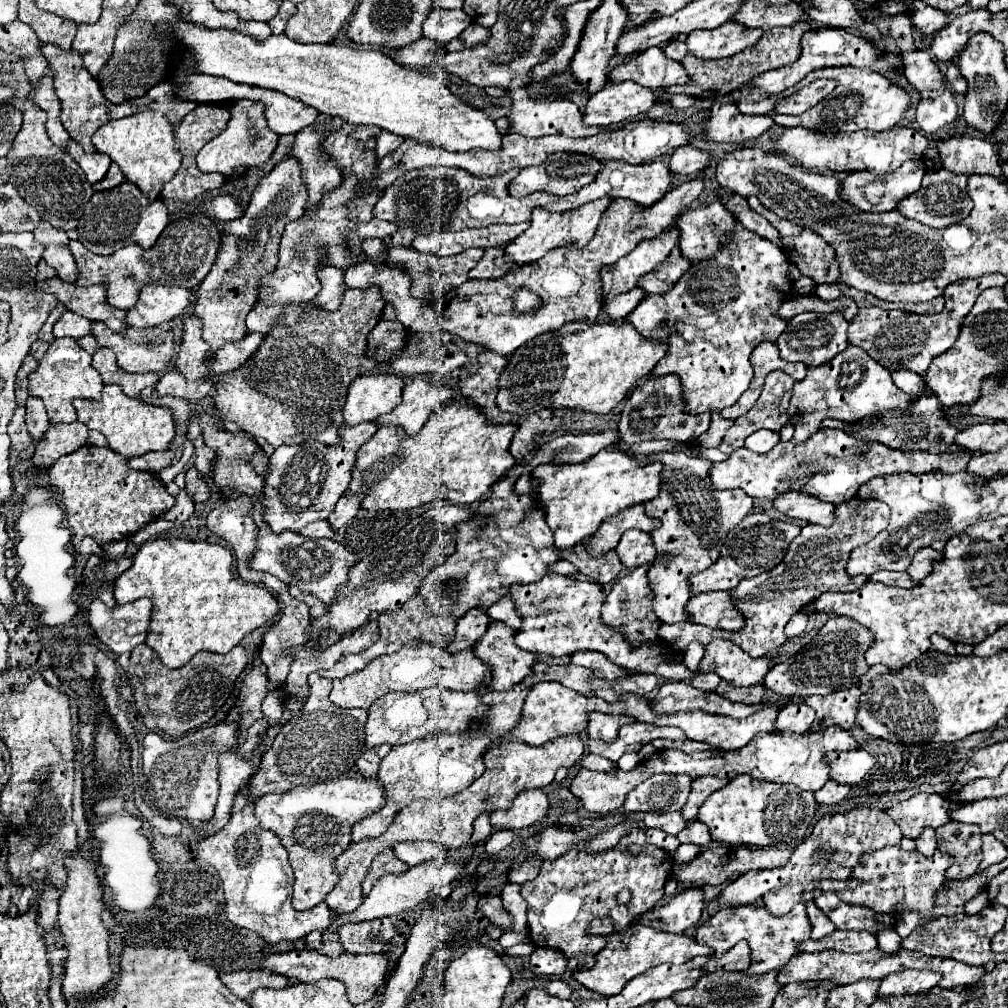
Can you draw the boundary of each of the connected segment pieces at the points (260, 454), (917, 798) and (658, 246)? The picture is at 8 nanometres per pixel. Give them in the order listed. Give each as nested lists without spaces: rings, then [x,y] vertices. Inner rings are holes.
[[[258,448],[258,450],[254,452],[250,464],[252,464],[252,468],[256,470],[256,474],[260,474],[262,478],[266,478],[266,476],[270,474],[270,458],[268,458],[268,454],[266,454],[262,448]]]
[[[914,794],[886,810],[888,816],[900,826],[906,838],[916,838],[922,828],[940,828],[950,822],[946,812],[946,798],[940,794]]]
[[[676,228],[664,230],[664,234],[658,234],[656,238],[650,238],[648,242],[640,242],[636,250],[622,256],[614,266],[602,266],[600,268],[602,298],[610,300],[618,294],[636,288],[636,282],[642,274],[648,274],[668,258],[670,250],[678,242],[678,236],[680,232]]]

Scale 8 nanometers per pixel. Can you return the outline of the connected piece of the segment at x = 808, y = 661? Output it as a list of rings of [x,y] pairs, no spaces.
[[[848,616],[830,618],[820,632],[806,644],[800,652],[788,656],[778,662],[764,678],[764,686],[778,696],[812,696],[812,694],[832,694],[832,690],[844,690],[860,682],[860,678],[868,672],[868,664],[864,660],[864,652],[872,644],[872,632],[860,626],[856,620]]]

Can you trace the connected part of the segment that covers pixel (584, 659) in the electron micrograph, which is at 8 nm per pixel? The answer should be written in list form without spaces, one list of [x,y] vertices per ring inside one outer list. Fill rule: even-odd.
[[[580,651],[572,654],[572,664],[592,668],[598,674],[604,674],[604,678],[608,678],[608,680],[618,678],[620,674],[630,674],[628,670],[624,670],[624,668],[608,662],[608,658],[604,658],[604,654],[596,651]]]

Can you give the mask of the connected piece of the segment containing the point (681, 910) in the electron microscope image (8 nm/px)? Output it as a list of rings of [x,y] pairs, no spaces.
[[[688,888],[686,892],[672,898],[668,904],[650,910],[640,918],[642,924],[652,926],[662,932],[682,934],[686,928],[700,924],[704,908],[704,894],[700,888]]]

